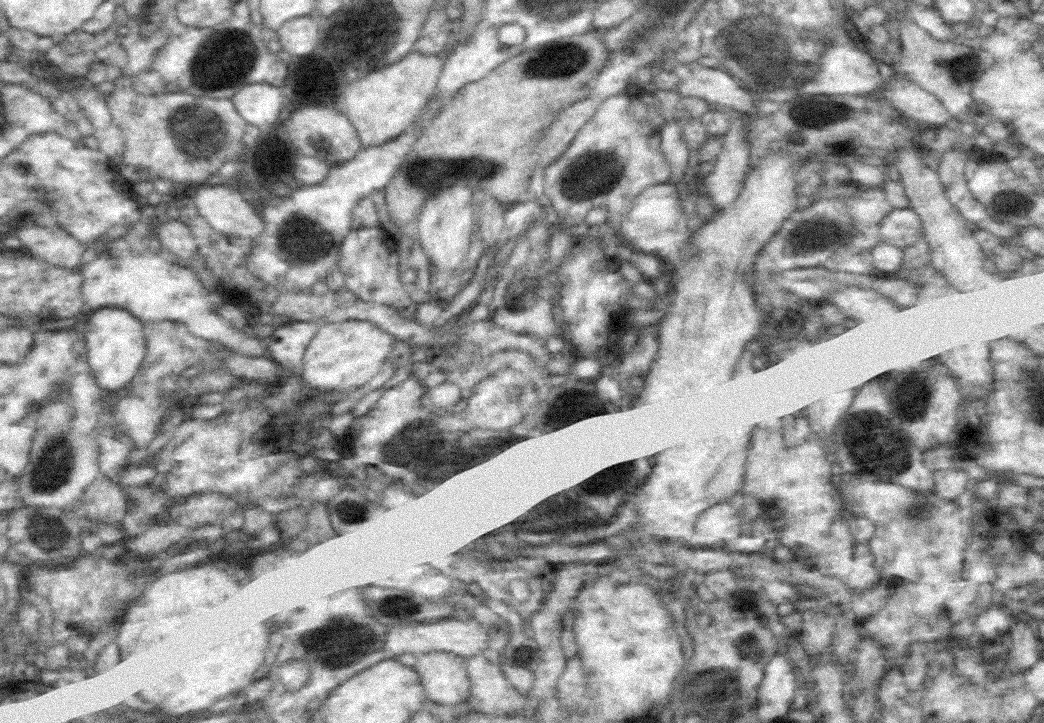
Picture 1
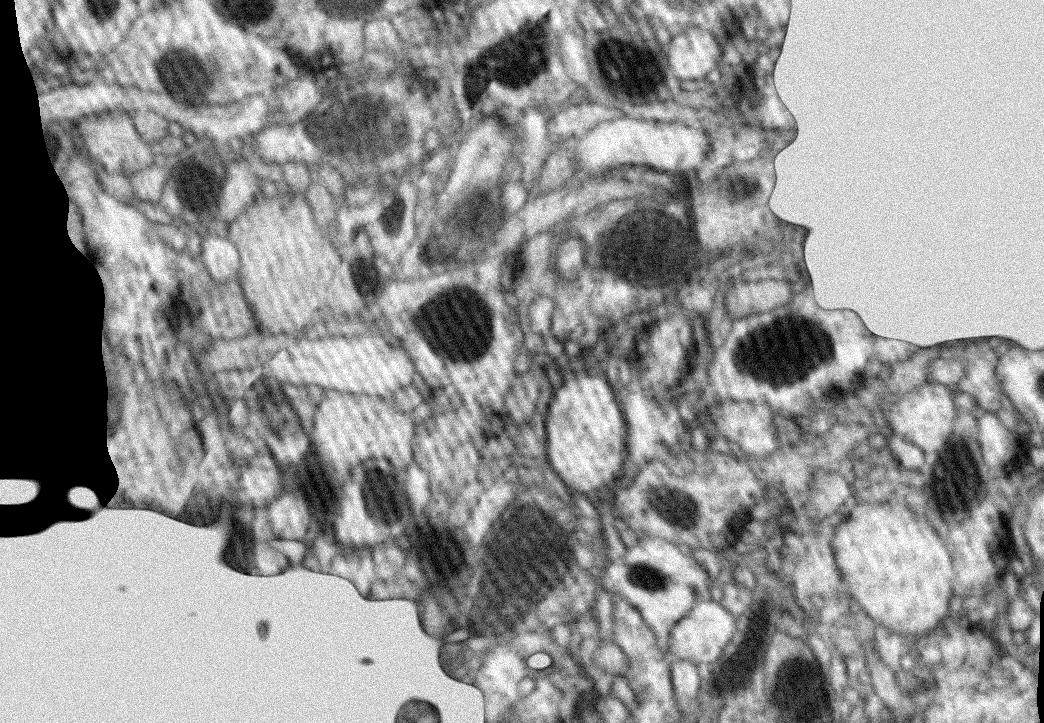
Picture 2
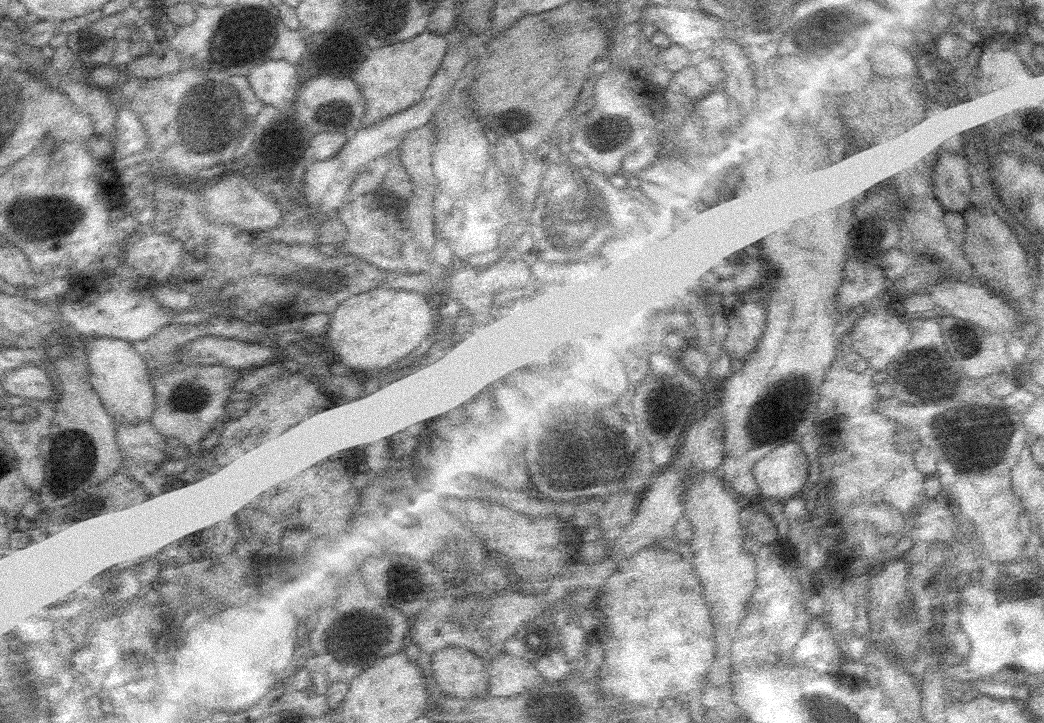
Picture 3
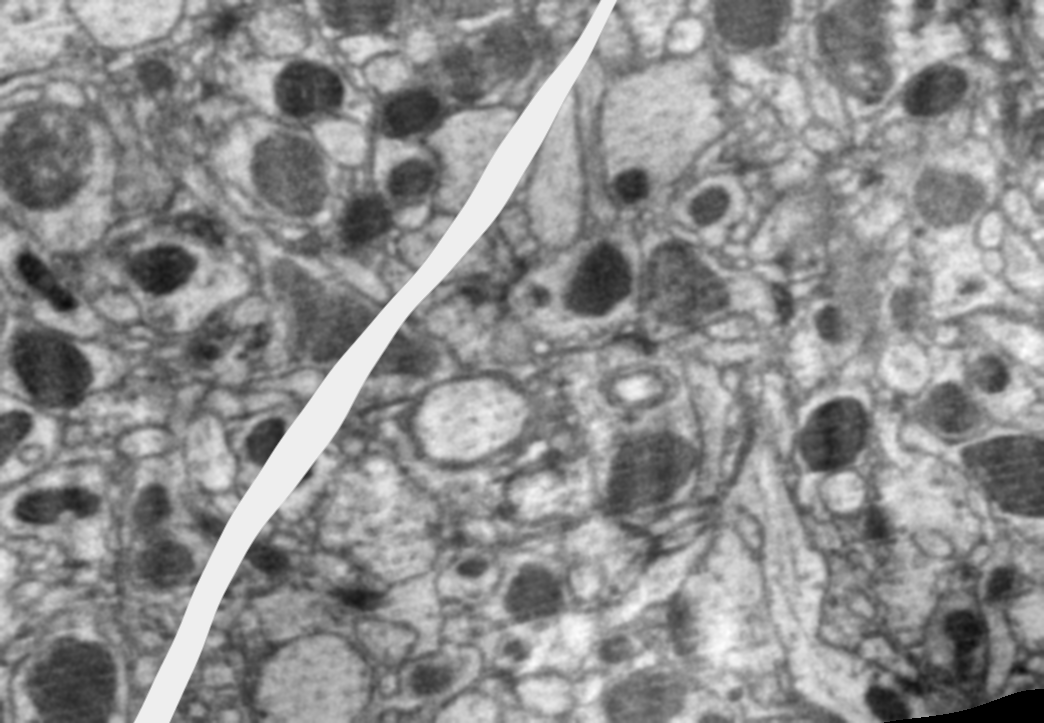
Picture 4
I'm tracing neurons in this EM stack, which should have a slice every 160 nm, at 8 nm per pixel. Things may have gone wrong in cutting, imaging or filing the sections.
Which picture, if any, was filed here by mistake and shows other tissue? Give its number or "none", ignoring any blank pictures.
none

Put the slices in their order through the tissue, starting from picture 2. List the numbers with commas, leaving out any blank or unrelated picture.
2, 4, 3, 1

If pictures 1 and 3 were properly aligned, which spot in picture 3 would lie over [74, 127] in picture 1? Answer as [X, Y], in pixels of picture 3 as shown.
[89, 124]

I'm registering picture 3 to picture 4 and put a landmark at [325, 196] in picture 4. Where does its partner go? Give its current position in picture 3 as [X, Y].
[237, 130]

